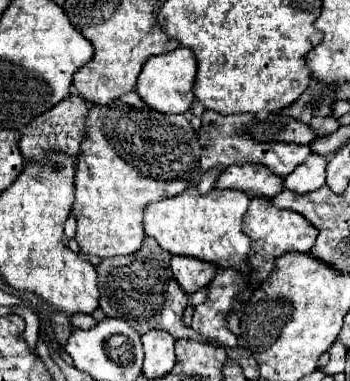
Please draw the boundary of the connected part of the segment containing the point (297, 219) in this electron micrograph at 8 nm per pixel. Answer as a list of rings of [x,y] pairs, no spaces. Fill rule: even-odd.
[[[252,198],[250,212],[244,216],[244,232],[250,238],[250,264],[254,272],[254,284],[252,288],[258,288],[272,272],[274,260],[286,252],[308,252],[314,246],[314,240],[318,236],[318,230],[302,218],[302,214],[292,210],[282,210],[274,204],[270,204],[270,198]]]

